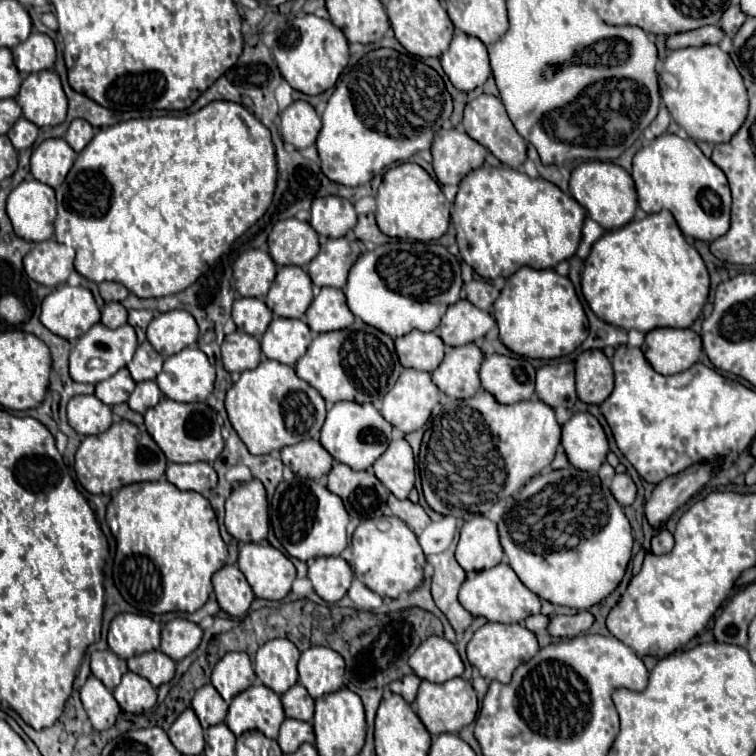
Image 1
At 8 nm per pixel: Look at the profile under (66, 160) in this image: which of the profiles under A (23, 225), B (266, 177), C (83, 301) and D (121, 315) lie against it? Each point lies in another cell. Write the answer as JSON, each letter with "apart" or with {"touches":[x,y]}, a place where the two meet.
{"A":{"touches":[43,182]},"B":{"touches":[68,172]},"C":"apart","D":"apart"}

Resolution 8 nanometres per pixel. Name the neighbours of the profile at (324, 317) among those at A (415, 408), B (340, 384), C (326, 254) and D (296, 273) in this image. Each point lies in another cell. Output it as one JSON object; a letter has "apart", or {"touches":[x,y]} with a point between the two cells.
{"A":"apart","B":{"touches":[335,330]},"C":{"touches":[330,286]},"D":{"touches":[309,306]}}

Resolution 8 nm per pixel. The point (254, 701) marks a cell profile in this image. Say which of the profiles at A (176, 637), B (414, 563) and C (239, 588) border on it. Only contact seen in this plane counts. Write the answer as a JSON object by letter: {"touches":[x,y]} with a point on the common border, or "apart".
{"A":"apart","B":"apart","C":"apart"}

